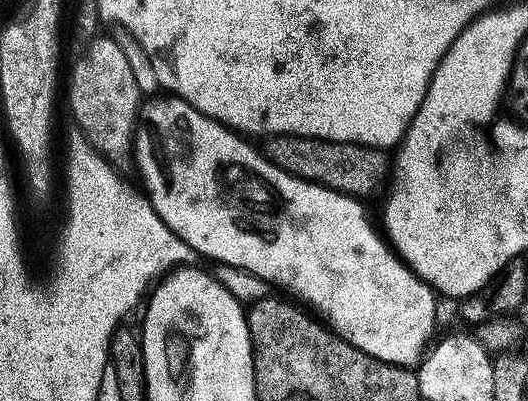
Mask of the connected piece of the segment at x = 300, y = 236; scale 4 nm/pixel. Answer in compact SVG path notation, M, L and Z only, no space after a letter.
M157 96L152 100L146 101L143 106L143 122L144 125L145 122L149 125L149 130L153 134L143 135L142 133L136 139L135 170L141 173L141 178L145 181L145 190L149 193L147 201L153 207L153 211L160 216L163 224L167 224L167 228L171 228L171 232L175 232L193 249L194 255L201 257L202 254L203 257L217 262L216 264L230 266L236 270L253 274L256 278L262 278L270 287L276 288L278 286L279 289L286 290L289 294L294 294L294 296L289 296L296 299L298 303L306 302L306 304L301 304L308 307L318 319L324 320L328 329L332 330L334 334L338 334L343 341L351 343L355 348L359 348L364 354L371 356L375 360L386 362L392 366L403 366L406 368L416 367L422 361L423 355L427 350L425 345L428 344L429 337L432 336L433 329L437 326L438 295L433 287L428 286L406 262L402 262L397 257L396 250L389 245L385 236L378 230L378 227L376 230L375 227L369 226L366 228L365 234L361 234L361 230L357 225L365 226L369 222L369 214L365 211L366 203L364 201L283 172L283 168L279 168L262 151L260 154L249 143L252 141L248 137L242 136L238 131L230 130L228 126L221 122L216 122L207 116L203 116L203 112L199 112L194 106L184 102L182 98Z

